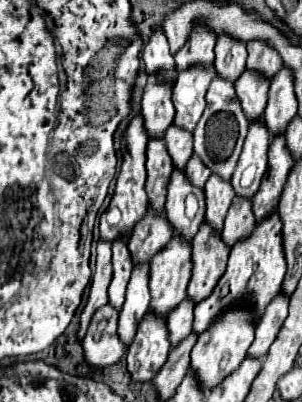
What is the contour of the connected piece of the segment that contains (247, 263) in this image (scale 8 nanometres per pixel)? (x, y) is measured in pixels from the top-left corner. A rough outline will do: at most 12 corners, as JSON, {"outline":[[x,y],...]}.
{"outline":[[274,210],[230,250],[224,276],[194,308],[204,332],[232,302],[258,312],[286,274]]}

